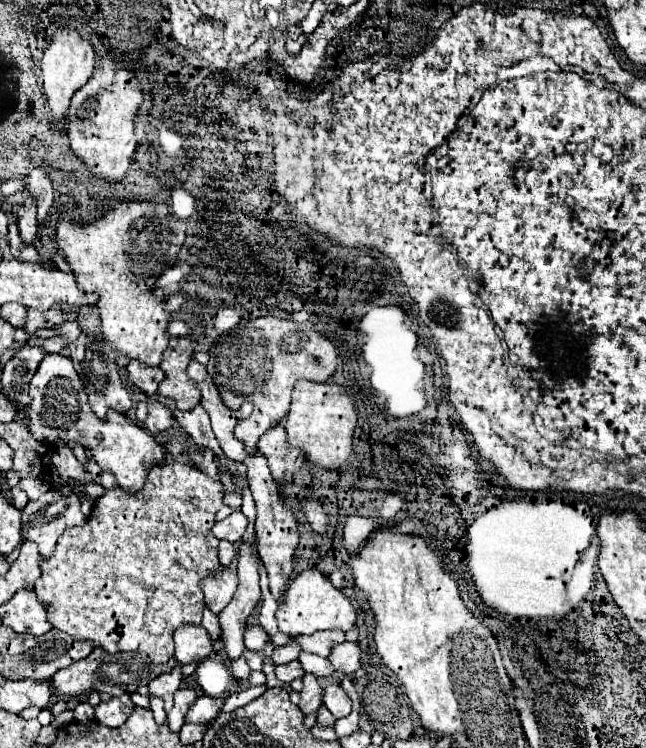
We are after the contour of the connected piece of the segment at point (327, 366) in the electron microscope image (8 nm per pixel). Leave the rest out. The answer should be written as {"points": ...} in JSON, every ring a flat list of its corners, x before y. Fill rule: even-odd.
{"points":[[274,294,246,300,250,300,248,316,228,332,228,344,214,344,210,348,208,374,214,378,214,384,230,410,238,410,244,402,254,406,252,414,236,428,236,438,242,440,248,450,254,450,258,438,274,422,286,416,294,384,298,380,328,380,334,374,340,356,334,342,324,334,318,334,314,326,302,326,302,318,284,318,284,308,274,308],[280,362,286,364,284,372,280,370]]}

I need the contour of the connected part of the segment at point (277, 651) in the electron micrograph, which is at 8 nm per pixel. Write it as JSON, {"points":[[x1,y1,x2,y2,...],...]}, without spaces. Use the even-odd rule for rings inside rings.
{"points":[[292,638,292,642,274,648,274,652,272,652,272,660,274,660,274,664,288,664,288,662,292,662,292,660,298,660,300,650,302,650,300,644]]}

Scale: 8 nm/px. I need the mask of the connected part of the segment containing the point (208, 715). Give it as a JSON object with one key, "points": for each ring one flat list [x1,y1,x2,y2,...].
{"points":[[200,696,194,706,188,710,186,722,212,722,216,720,218,712,224,706,224,698,208,698,208,696]]}

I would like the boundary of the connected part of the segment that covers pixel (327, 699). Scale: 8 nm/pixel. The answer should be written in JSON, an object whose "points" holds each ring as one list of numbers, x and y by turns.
{"points":[[328,684,324,688,324,704,336,718,348,716,352,712,352,700,340,684]]}

